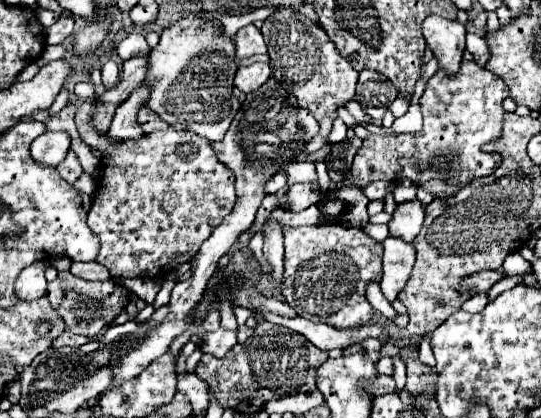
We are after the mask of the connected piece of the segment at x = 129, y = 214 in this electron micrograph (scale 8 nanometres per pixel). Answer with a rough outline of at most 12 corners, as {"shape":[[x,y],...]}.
{"shape":[[179,129],[109,143],[87,225],[113,277],[191,261],[235,177]]}

